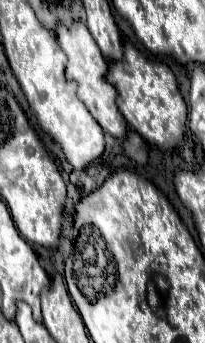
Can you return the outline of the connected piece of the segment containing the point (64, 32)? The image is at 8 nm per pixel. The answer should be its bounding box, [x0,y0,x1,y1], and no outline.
[55,20,127,138]

